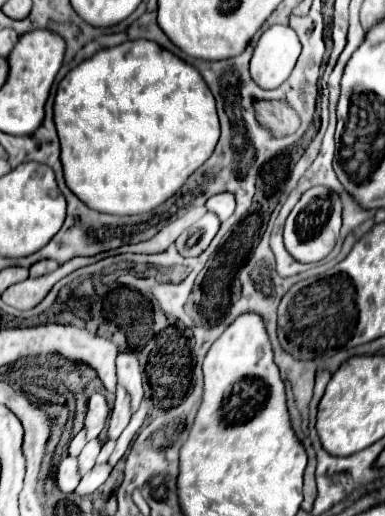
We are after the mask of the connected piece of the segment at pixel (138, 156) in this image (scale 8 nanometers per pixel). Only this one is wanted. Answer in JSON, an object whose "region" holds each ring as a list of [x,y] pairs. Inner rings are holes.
{"region":[[[145,39],[101,49],[71,69],[57,87],[53,111],[67,187],[87,207],[111,215],[137,215],[165,203],[211,157],[219,141],[215,99],[203,77],[195,67]]]}

